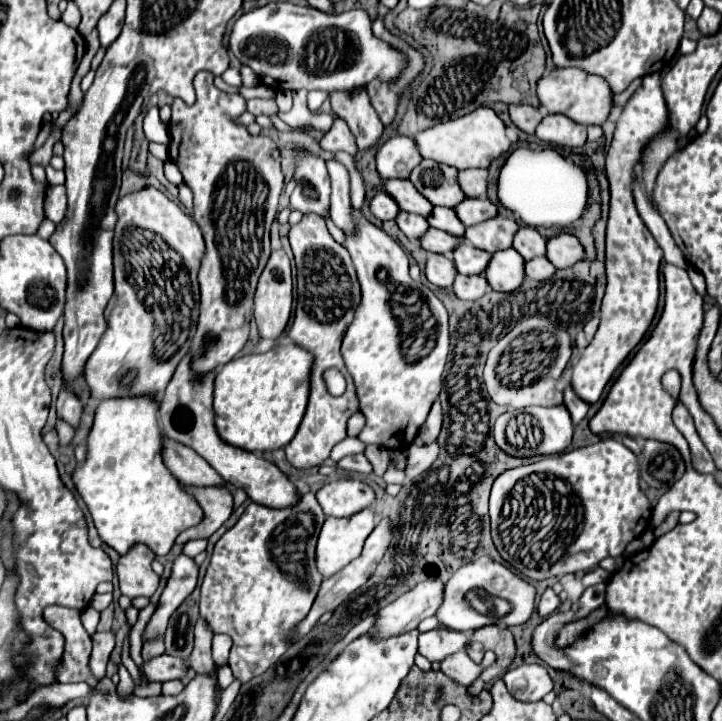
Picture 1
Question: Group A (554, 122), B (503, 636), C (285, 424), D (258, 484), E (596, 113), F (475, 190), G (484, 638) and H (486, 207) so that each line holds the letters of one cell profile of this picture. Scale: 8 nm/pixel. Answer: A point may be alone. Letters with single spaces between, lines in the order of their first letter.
A
B G
C
D
E
F
H

